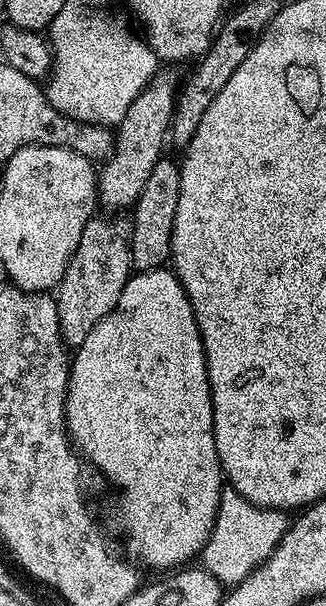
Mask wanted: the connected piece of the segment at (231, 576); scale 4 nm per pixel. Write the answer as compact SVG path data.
M222 490L211 537L199 556L200 566L213 574L222 585L241 583L254 569L269 560L290 522L290 516L286 512L255 505L243 498L238 491Z

